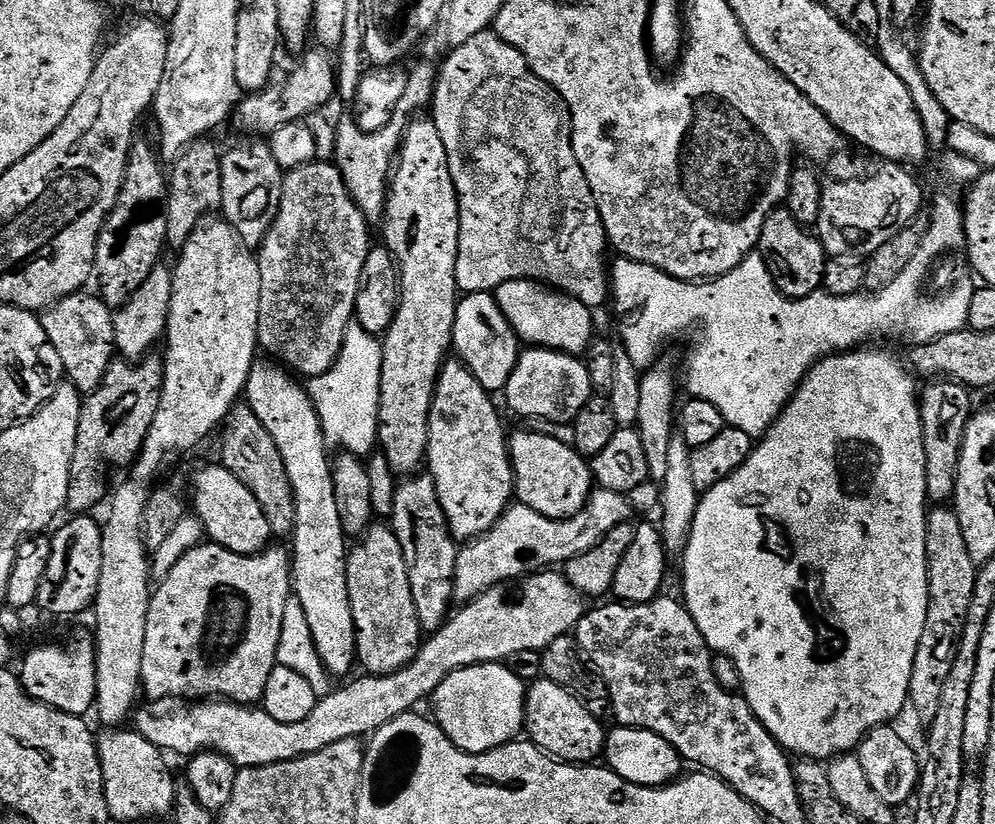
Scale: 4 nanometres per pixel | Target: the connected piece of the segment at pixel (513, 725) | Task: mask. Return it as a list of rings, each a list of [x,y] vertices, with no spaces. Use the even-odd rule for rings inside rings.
[[[503,663],[475,664],[450,674],[438,686],[434,694],[434,719],[455,748],[470,754],[482,754],[513,743],[519,737],[516,735],[525,731],[525,695],[525,681],[510,674]]]

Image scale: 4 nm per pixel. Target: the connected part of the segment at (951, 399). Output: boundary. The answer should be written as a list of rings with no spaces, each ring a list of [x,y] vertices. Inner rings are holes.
[[[937,379],[928,389],[919,393],[922,442],[926,450],[926,494],[933,505],[951,501],[956,494],[958,462],[962,454],[962,442],[973,415],[973,393],[954,380]]]

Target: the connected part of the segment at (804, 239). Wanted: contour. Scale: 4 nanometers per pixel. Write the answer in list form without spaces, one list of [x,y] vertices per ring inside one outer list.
[[[777,210],[765,218],[758,245],[758,255],[766,262],[766,270],[774,286],[783,296],[789,296],[791,300],[801,300],[821,291],[826,263],[824,247],[807,227],[793,218],[791,212]]]

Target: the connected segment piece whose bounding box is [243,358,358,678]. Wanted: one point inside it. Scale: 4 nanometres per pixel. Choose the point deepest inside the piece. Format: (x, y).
(319, 551)

